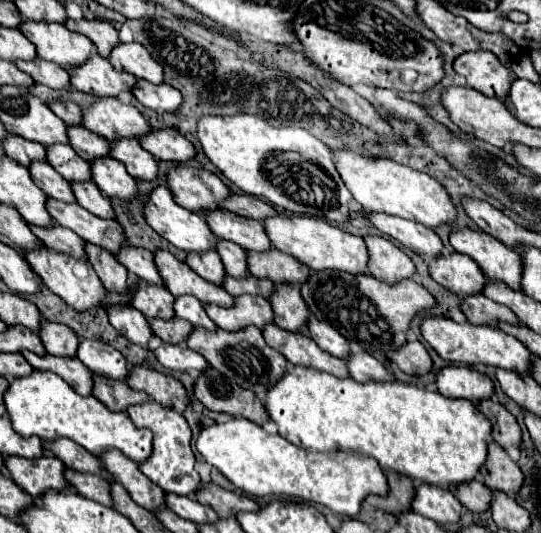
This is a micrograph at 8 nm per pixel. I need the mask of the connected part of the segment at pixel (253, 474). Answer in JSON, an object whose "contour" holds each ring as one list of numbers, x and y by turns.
{"contour":[[235,417,231,421,213,423,211,427,203,429,197,439,197,451,235,487,253,497,287,495,325,505,345,517,355,517,359,515,367,495,387,495,385,473,375,459,347,451,313,453,297,449,279,435,267,435,257,423,249,419]]}

